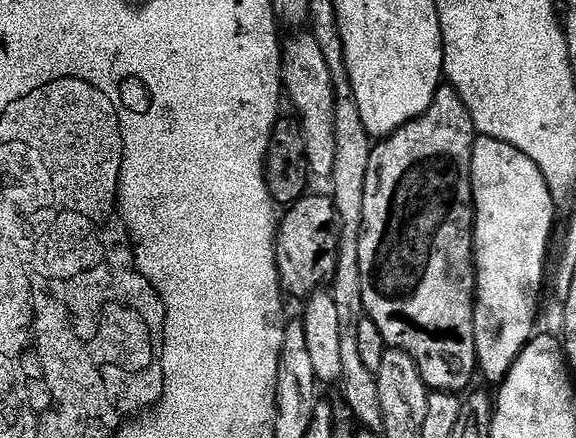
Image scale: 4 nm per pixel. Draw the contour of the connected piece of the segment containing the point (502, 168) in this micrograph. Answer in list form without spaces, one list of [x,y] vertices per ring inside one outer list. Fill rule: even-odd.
[[[477,137],[472,146],[472,205],[476,211],[476,220],[472,231],[474,243],[474,257],[476,260],[476,307],[474,308],[474,344],[476,345],[476,365],[481,375],[485,374],[493,384],[503,382],[508,374],[509,368],[514,364],[514,360],[524,351],[527,342],[531,342],[534,331],[538,326],[538,308],[536,312],[536,301],[540,298],[540,285],[544,282],[544,261],[548,258],[548,240],[552,236],[552,221],[556,218],[557,203],[552,201],[552,193],[534,160],[530,156],[522,156],[518,148],[510,148],[502,140],[493,138]]]

